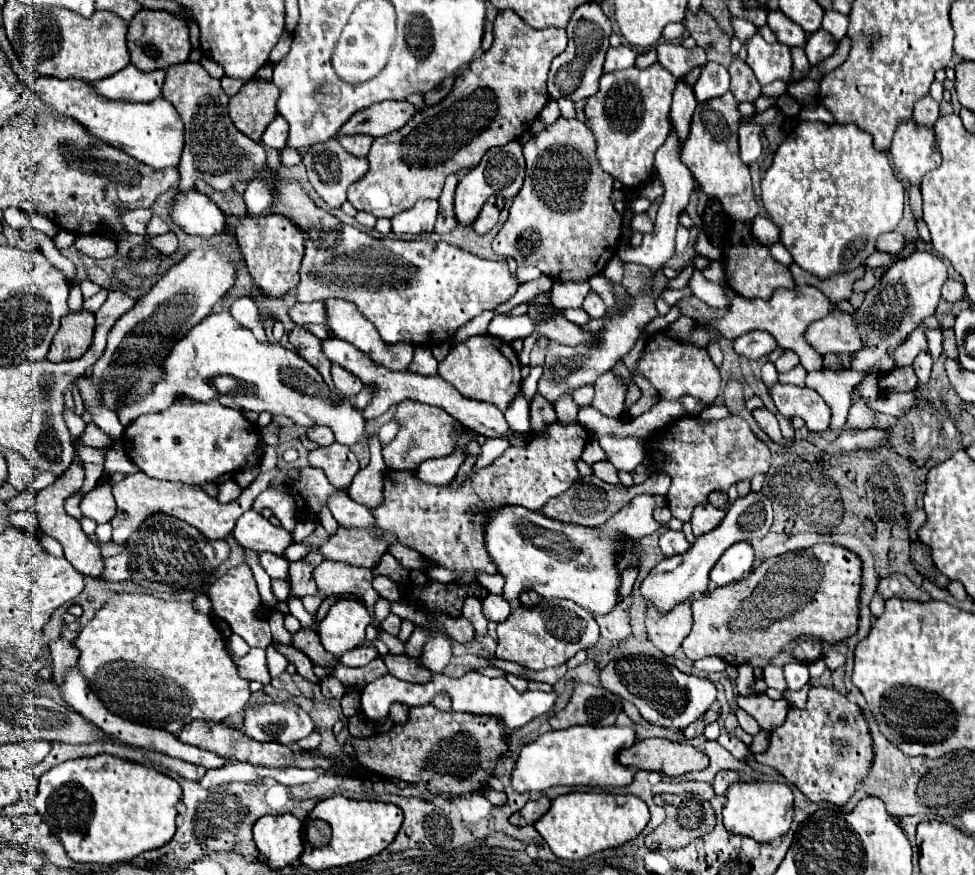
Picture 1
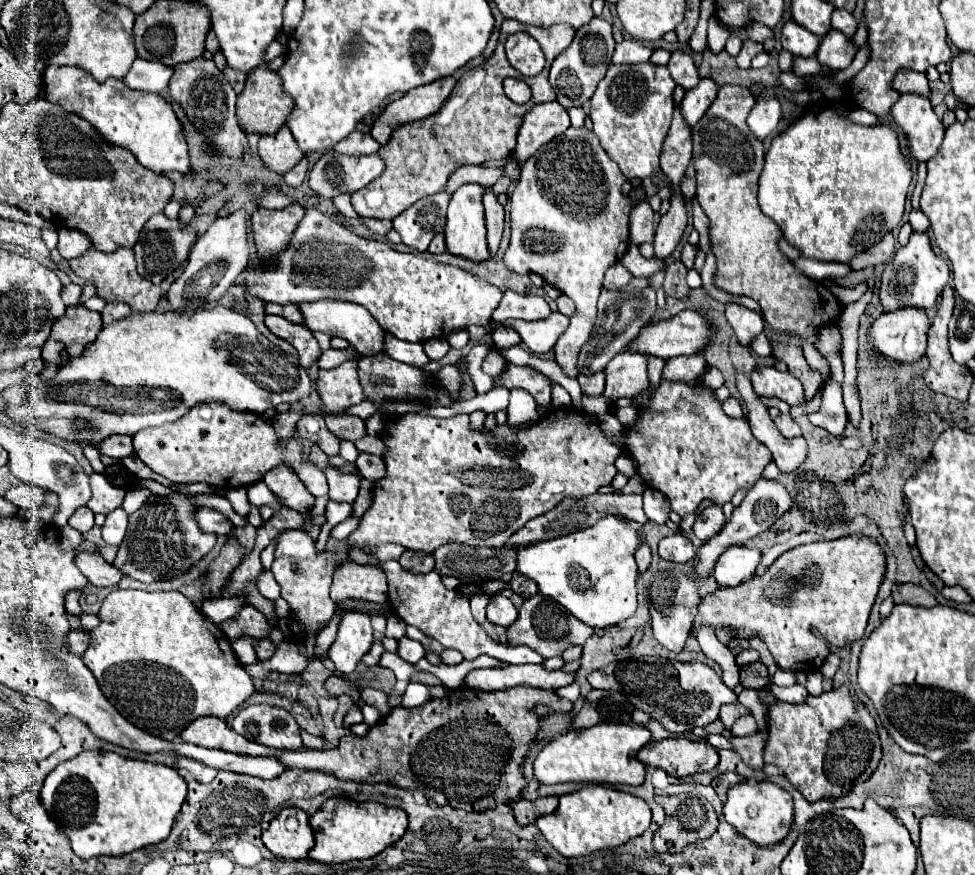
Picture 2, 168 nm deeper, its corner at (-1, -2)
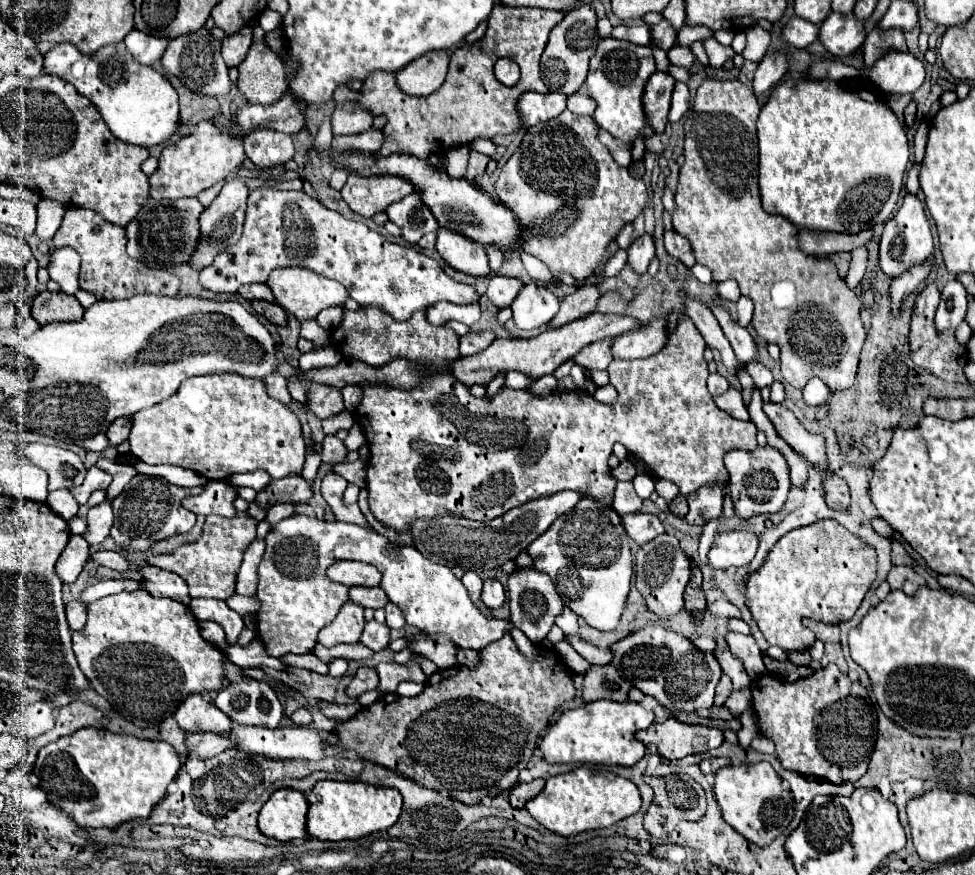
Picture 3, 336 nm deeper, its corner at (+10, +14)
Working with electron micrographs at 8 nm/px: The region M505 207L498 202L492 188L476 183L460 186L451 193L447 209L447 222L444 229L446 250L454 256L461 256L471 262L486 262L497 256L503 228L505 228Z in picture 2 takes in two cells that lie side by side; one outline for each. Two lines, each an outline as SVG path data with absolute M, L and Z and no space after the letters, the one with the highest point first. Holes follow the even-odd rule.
M476 183L460 186L451 193L447 209L447 222L444 229L446 250L454 256L461 256L471 262L486 262L491 255L487 245L487 230L485 225L485 211L482 204L482 195L485 187Z
M485 188L484 195L482 195L482 204L485 211L488 249L491 256L497 256L500 239L503 236L503 228L505 228L505 207L498 202L492 188Z

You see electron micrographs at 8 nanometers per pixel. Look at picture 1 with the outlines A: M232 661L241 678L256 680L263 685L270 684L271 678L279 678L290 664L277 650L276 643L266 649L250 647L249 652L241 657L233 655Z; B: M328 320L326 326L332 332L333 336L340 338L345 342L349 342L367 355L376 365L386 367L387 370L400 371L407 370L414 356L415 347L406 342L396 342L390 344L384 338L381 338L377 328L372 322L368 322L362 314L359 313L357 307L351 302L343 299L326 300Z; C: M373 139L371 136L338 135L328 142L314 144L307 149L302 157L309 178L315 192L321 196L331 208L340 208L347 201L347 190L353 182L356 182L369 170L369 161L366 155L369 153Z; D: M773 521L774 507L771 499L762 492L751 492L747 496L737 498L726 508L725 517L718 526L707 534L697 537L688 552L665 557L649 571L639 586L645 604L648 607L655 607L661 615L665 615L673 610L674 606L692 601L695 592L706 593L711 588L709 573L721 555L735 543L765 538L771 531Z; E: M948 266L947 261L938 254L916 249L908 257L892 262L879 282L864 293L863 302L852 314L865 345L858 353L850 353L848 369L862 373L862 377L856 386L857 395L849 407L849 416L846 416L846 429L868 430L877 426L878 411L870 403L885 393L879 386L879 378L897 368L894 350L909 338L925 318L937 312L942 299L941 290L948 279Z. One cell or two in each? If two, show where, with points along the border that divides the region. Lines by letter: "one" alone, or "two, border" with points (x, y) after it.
A: two, border (266, 649), (265, 660), (268, 673), (272, 677)
B: one
C: two, border (337, 137), (338, 143), (350, 153), (365, 157)
D: one
E: one

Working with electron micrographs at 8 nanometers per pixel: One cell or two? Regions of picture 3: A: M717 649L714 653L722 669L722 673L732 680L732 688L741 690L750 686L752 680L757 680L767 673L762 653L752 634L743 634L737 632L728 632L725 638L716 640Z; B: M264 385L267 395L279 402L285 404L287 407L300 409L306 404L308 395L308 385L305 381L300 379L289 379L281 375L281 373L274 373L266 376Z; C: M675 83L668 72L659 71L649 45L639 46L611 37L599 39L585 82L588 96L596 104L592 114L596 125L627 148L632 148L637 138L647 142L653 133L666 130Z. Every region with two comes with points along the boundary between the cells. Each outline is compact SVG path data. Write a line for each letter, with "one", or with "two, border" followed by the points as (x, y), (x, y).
A: two, border (725, 638), (728, 648), (741, 661), (744, 670), (751, 680)
B: two, border (288, 380), (286, 382), (288, 393), (303, 404)
C: two, border (658, 69), (646, 81), (643, 92), (644, 111), (651, 123), (651, 127), (655, 131)

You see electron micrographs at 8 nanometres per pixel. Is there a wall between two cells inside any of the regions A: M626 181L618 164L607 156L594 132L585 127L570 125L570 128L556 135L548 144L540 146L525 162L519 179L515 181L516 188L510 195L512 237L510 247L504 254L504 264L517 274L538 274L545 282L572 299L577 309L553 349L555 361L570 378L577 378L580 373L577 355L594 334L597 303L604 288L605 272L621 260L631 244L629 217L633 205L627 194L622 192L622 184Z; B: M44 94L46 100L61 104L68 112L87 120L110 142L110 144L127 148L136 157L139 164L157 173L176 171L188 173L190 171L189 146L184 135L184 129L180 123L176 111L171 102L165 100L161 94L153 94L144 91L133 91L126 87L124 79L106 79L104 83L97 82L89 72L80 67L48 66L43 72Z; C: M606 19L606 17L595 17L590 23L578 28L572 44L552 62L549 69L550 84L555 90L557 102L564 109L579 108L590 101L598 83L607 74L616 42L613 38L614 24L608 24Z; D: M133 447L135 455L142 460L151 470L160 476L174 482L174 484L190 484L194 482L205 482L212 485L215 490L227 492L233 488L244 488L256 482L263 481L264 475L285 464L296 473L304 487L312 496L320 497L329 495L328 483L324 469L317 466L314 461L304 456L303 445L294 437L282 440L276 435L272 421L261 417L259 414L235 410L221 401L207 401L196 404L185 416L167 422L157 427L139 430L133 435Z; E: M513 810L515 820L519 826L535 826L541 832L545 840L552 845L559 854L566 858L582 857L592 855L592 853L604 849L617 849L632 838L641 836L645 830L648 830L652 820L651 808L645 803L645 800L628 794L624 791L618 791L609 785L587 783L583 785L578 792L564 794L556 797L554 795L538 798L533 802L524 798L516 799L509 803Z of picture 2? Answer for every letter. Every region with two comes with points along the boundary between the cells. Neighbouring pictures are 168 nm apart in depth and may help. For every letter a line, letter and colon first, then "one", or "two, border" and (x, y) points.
A: one
B: one
C: one
D: one
E: two, border (559, 797), (557, 806), (551, 812), (542, 815), (534, 825)

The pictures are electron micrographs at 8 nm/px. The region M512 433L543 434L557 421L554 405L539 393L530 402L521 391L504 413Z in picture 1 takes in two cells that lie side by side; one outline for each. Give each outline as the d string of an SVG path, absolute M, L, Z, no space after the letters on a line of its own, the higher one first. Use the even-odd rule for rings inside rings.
M521 391L516 394L504 416L512 433L530 434L530 401L524 397Z
M539 393L530 402L530 434L540 435L557 421L554 405Z

